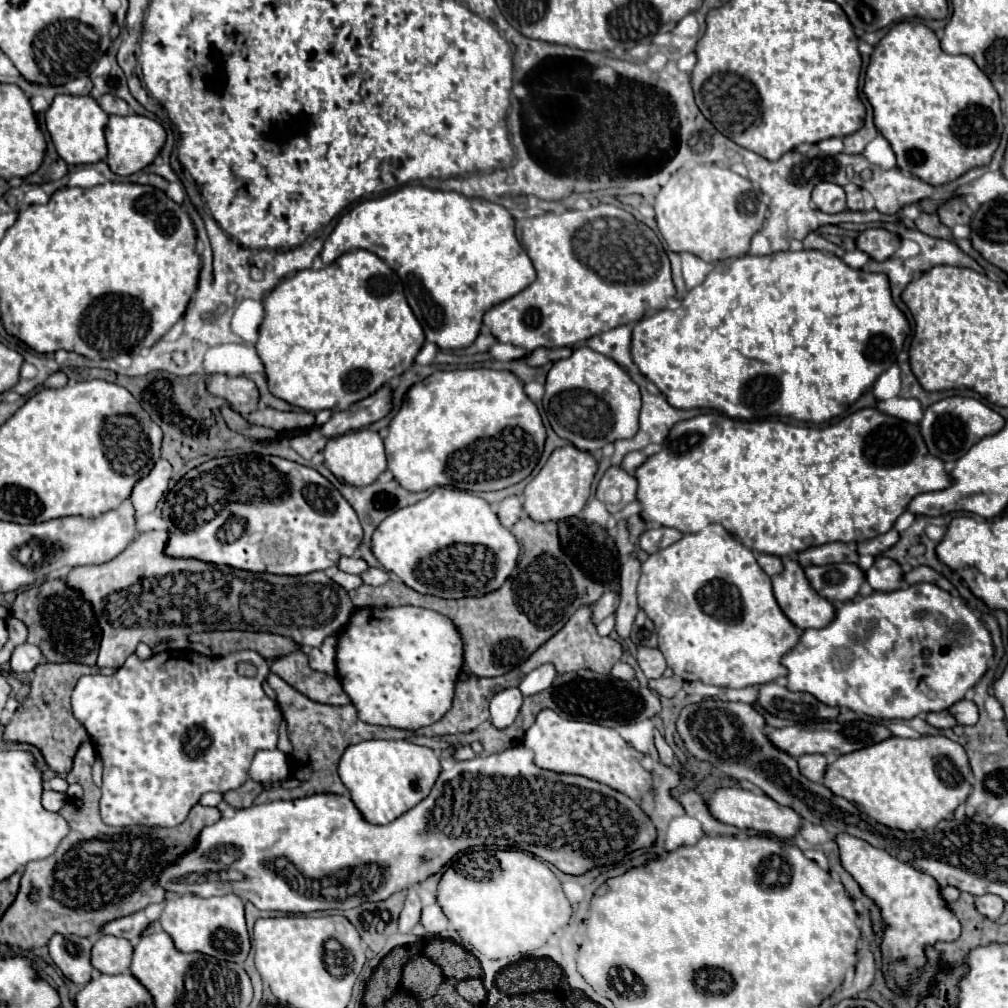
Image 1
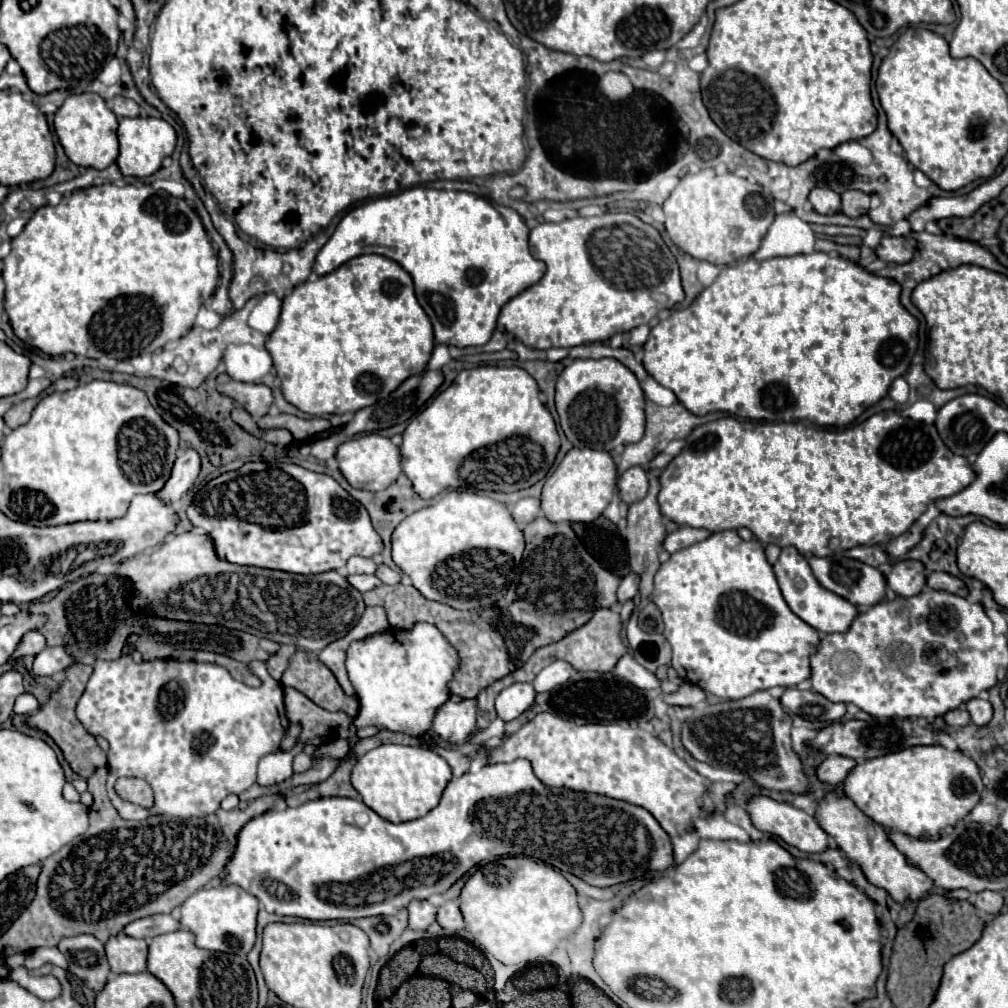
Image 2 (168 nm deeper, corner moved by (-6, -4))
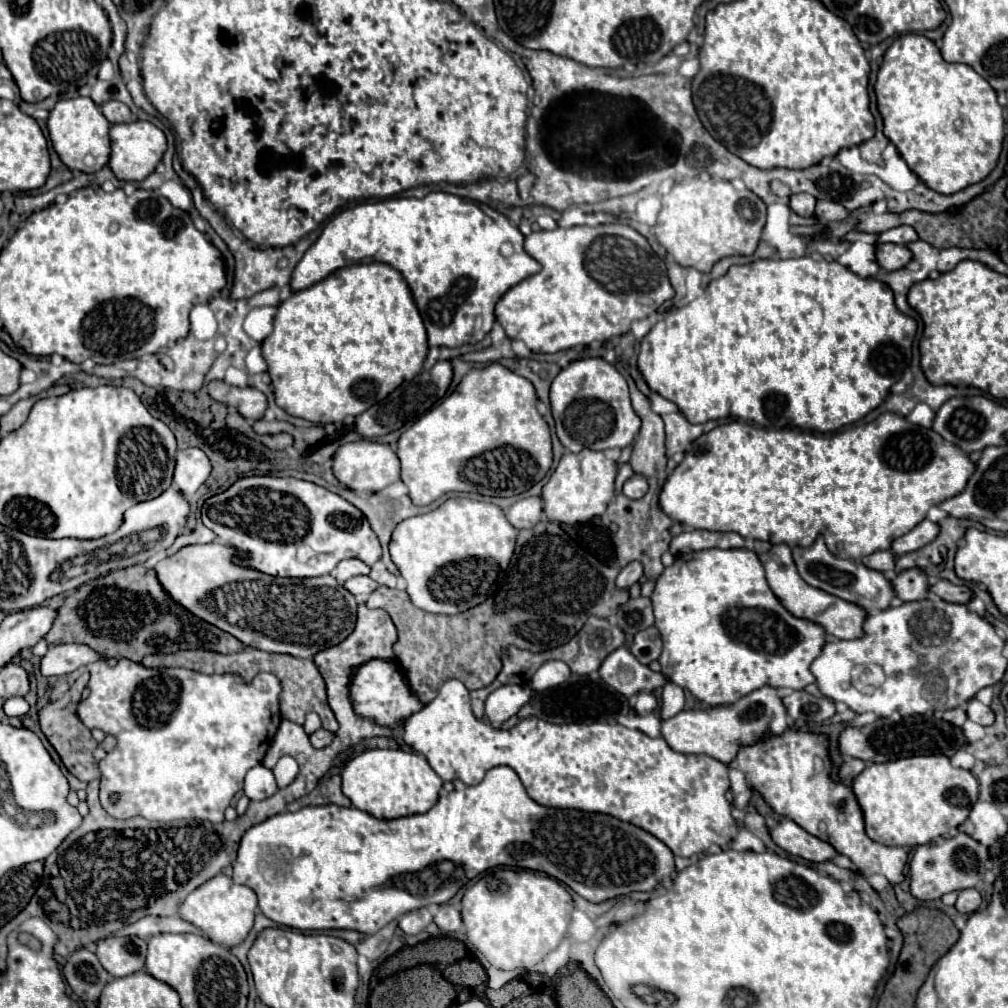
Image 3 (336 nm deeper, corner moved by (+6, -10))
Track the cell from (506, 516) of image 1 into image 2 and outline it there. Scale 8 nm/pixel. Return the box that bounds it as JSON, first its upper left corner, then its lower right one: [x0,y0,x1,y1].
[512,498,542,526]

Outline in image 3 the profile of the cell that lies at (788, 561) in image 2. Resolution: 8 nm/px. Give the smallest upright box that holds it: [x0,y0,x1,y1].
[760,544,866,640]

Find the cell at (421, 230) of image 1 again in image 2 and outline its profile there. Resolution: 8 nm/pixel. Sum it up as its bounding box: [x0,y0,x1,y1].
[314,186,546,348]

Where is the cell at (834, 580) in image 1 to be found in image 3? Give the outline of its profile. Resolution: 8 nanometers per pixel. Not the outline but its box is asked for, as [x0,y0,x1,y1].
[792,536,894,610]

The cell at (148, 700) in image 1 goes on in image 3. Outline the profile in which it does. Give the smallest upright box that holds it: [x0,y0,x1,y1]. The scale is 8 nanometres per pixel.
[78,660,280,824]

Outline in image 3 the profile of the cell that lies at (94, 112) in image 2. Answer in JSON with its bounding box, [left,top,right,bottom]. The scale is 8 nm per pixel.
[48,96,110,174]

